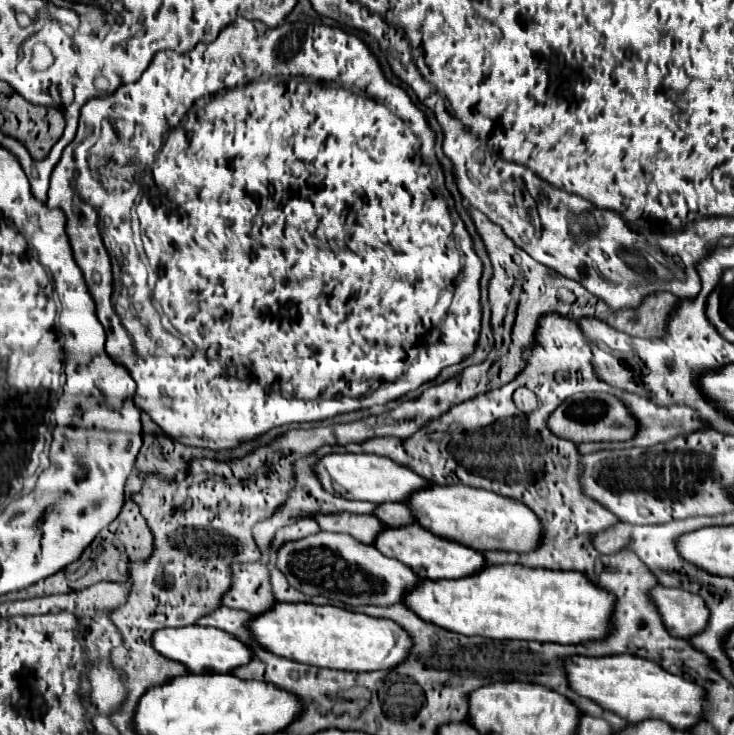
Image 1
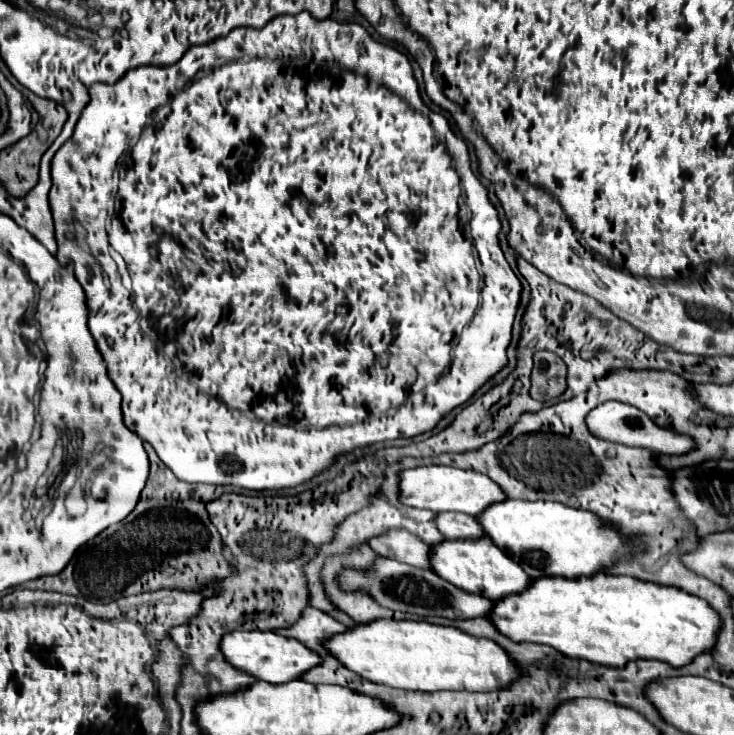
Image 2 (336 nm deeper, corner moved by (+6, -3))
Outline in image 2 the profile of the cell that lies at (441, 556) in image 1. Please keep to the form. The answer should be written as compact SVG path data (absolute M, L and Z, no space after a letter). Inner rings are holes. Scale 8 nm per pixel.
M488 537L444 541L440 543L440 547L432 547L432 571L436 571L436 575L442 575L442 579L448 579L448 583L460 587L462 591L484 595L492 601L504 599L508 595L518 595L532 585L532 577Z

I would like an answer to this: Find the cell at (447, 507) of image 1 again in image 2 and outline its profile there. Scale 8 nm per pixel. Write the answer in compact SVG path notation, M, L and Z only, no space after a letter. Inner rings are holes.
M508 499L482 511L478 519L488 537L516 559L516 563L520 563L534 579L548 575L560 575L566 579L596 575L604 571L604 567L612 567L622 555L616 539L624 539L624 535L614 529L614 523L604 527L598 515L562 503Z

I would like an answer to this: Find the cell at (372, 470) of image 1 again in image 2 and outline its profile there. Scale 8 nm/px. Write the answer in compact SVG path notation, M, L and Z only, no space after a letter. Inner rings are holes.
M418 467L400 473L400 499L418 509L450 509L468 515L480 515L486 507L506 501L506 493L488 475L456 467Z

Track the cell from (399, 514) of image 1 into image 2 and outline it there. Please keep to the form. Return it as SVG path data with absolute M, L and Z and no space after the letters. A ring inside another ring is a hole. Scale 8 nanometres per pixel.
M440 513L436 519L440 533L446 539L482 539L486 537L476 517L464 513Z

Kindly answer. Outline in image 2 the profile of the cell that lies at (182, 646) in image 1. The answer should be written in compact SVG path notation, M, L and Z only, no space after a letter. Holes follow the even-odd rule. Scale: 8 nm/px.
M232 631L232 633L224 635L222 651L234 667L244 669L250 675L254 675L256 679L268 681L268 683L288 683L288 681L300 679L308 669L322 663L322 657L316 651L302 645L298 639L276 635L272 631L266 631L266 633L262 633L262 631Z

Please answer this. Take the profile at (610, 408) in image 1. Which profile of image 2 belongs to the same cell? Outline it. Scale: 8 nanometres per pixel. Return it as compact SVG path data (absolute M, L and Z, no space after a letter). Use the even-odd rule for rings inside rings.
M608 401L602 403L602 407L596 407L588 419L586 419L590 431L606 441L614 441L614 443L624 443L630 447L646 447L646 449L654 449L662 455L686 455L690 451L696 449L696 443L692 437L670 431L670 429L662 429L656 423L652 423L652 419L648 419L648 415L644 415L640 409L630 407L626 403L616 403L616 401Z

